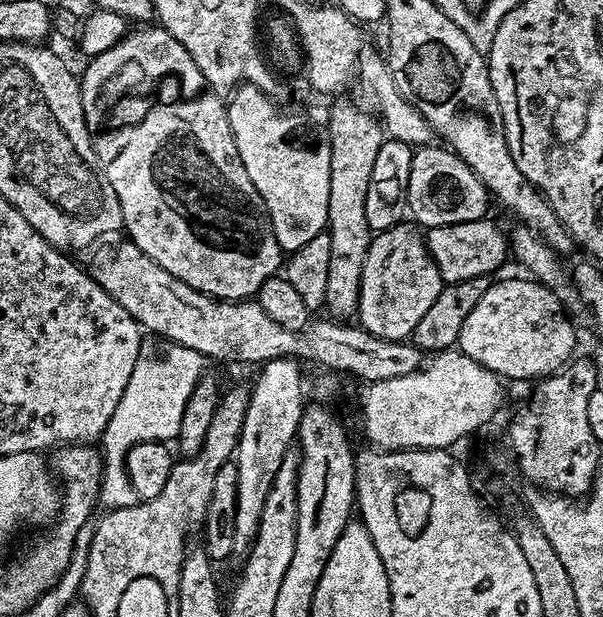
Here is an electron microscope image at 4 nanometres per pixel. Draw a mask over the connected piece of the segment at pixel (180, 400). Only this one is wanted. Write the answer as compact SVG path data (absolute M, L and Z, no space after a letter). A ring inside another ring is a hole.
M145 336L141 339L139 356L135 360L135 368L127 380L127 388L123 388L123 396L119 396L119 404L107 424L105 433L99 439L99 449L103 459L101 467L101 496L100 505L105 510L118 510L124 506L134 506L139 501L135 488L131 484L131 476L127 476L125 457L135 444L140 442L168 443L176 439L180 424L183 421L184 409L191 398L202 375L206 373L207 360L195 348L187 348L183 344L170 342L160 336Z

